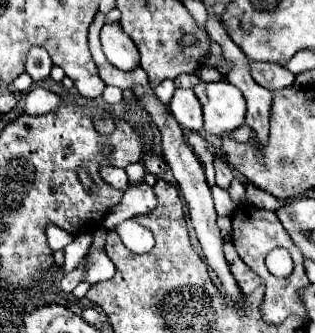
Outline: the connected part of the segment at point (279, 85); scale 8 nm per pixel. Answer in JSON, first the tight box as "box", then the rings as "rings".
{"box":[251,63,295,91],"rings":[[[253,63],[251,73],[253,73],[253,79],[269,91],[291,87],[295,79],[295,75],[285,67],[281,67],[279,63]]]}

